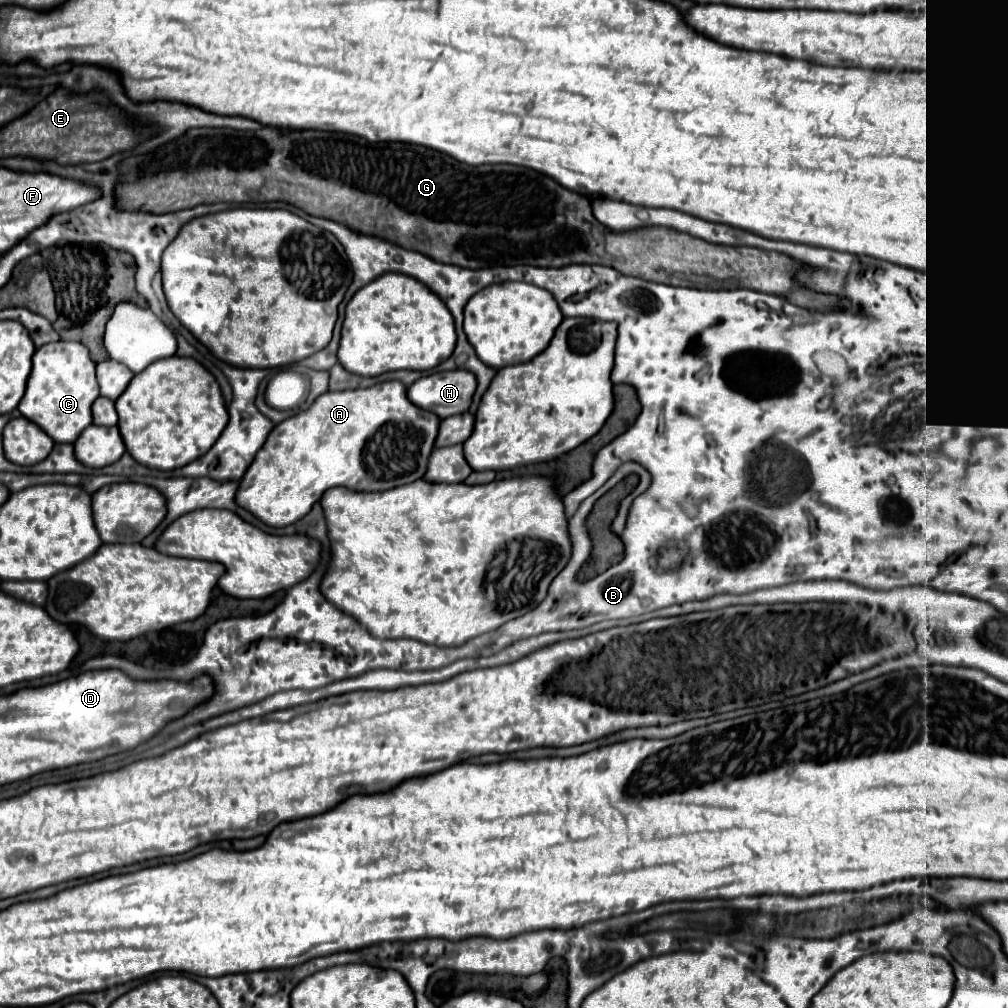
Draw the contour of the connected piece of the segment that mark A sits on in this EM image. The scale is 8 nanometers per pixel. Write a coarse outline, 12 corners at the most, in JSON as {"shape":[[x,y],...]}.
{"shape":[[398,380],[274,426],[236,504],[304,518],[328,488],[420,480],[440,418]]}

